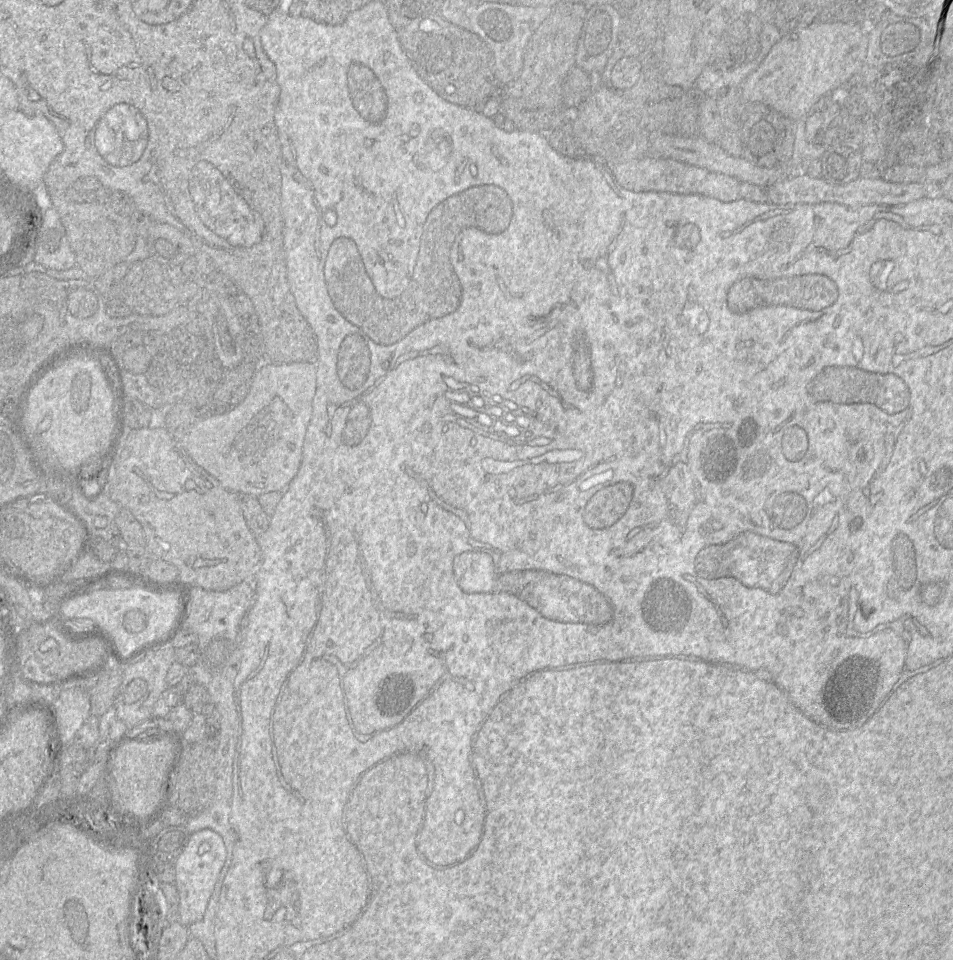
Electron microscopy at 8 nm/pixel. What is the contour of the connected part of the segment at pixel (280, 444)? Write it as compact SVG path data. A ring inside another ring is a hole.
M314 362L267 363L255 373L250 390L240 404L223 414L197 412L197 419L184 441L179 443L199 466L230 492L259 497L268 492L279 491L283 495L301 464L304 436L312 417L315 391Z

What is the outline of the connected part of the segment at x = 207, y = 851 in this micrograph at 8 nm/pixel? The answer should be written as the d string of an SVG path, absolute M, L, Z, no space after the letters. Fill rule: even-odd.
M210 829L190 834L188 843L174 862L174 885L179 893L179 922L189 926L202 919L218 876L226 860L222 837Z

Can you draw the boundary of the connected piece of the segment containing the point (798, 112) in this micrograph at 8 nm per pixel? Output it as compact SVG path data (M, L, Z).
M837 21L799 24L794 30L782 35L758 68L741 83L743 98L746 102L766 104L792 120L805 119L823 95L844 88L848 80L866 64L867 45L867 28L861 23Z

